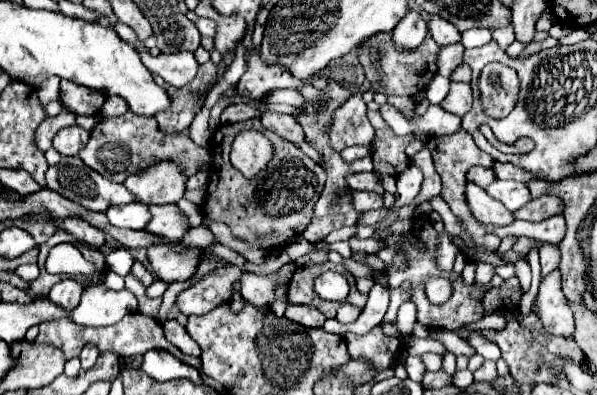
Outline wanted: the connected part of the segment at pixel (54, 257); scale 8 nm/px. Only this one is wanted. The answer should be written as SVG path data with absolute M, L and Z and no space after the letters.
M59 244L51 248L45 269L51 274L85 274L89 279L88 287L104 284L106 276L106 270L100 270L93 262L87 262L73 244Z

